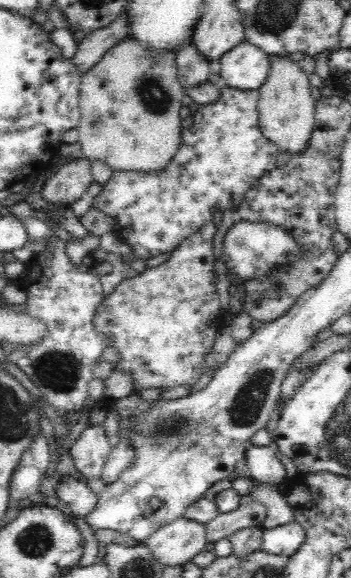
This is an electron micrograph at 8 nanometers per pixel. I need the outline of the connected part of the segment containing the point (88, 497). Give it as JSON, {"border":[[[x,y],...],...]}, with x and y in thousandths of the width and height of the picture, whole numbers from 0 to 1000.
{"border":[[[177,822],[157,839],[154,855],[205,888],[236,894],[251,894],[256,884],[268,884],[268,874],[279,867],[279,858],[236,832],[205,822]]]}

